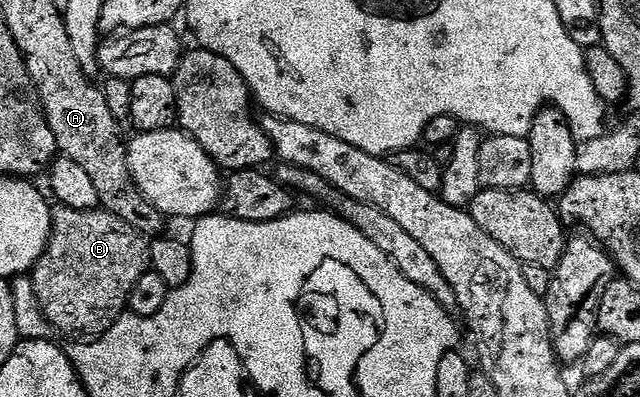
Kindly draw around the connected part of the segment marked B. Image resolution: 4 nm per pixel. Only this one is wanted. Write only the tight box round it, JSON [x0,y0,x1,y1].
[31,207,149,339]

